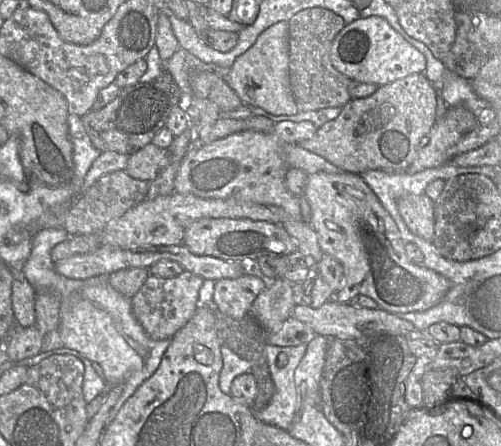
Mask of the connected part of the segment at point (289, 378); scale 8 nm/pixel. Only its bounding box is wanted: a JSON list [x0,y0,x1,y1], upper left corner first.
[255,344,307,430]

